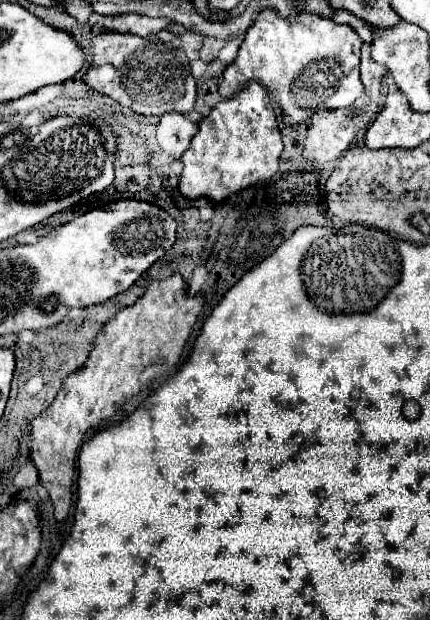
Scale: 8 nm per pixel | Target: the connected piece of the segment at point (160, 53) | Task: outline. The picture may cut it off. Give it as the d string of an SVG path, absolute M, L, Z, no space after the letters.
M119 32L95 34L91 44L93 44L93 50L91 50L93 64L87 68L87 72L83 76L85 84L91 90L111 96L121 106L127 106L137 114L141 114L141 110L143 110L141 104L157 104L161 110L161 116L167 112L177 112L179 104L175 104L175 102L193 102L193 110L195 110L197 84L195 84L195 78L191 76L189 60L181 48L173 48L173 46L169 46L169 42L161 42L157 38L139 38L133 34L119 34Z

